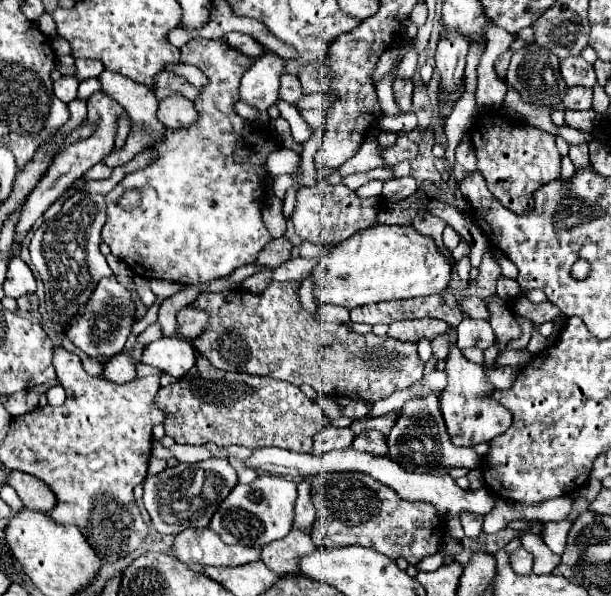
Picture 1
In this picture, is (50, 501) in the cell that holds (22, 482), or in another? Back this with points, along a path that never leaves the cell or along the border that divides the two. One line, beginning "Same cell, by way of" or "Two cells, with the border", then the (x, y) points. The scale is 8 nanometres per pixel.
Same cell, by way of (33, 493)

